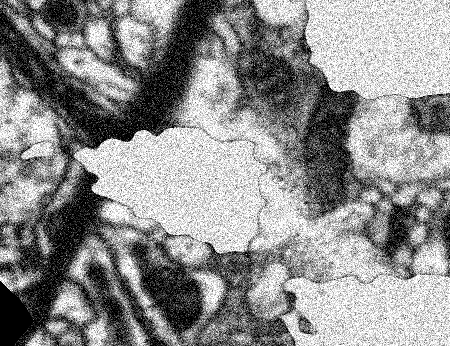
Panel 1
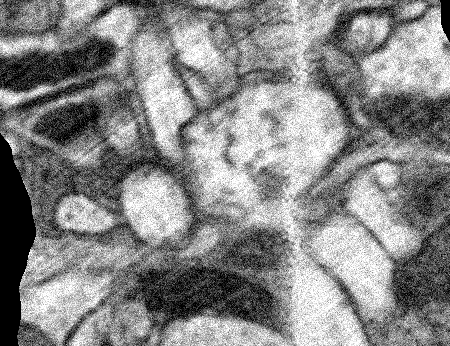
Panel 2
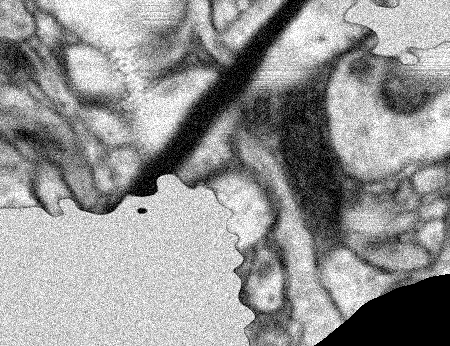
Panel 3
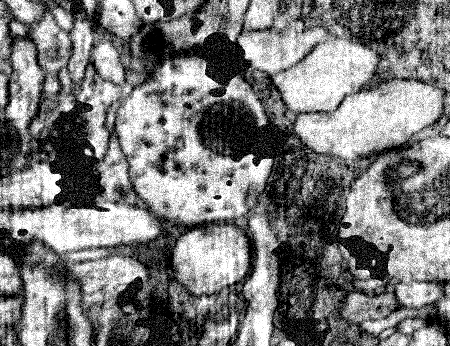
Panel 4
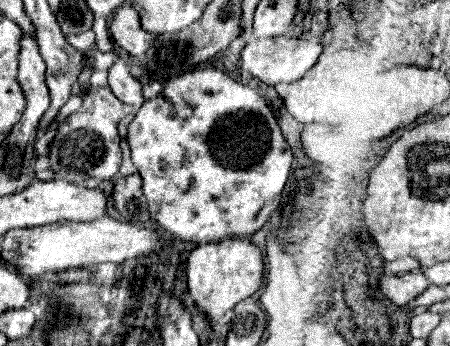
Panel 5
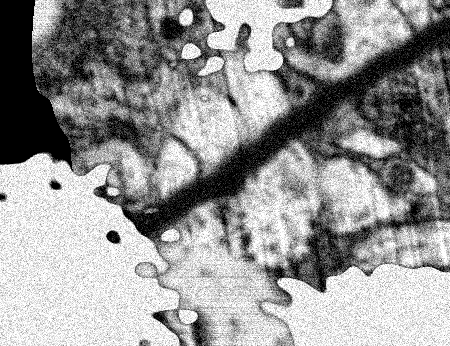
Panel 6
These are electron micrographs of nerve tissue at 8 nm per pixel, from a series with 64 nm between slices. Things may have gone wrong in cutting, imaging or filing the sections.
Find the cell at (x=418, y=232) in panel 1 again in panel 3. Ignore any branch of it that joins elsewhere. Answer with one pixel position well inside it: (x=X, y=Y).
(x=429, y=212)

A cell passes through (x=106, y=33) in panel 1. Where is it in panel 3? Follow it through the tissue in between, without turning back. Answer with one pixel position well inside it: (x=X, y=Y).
(x=53, y=86)

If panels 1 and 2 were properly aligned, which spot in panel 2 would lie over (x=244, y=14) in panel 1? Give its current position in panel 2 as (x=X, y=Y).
(x=326, y=214)

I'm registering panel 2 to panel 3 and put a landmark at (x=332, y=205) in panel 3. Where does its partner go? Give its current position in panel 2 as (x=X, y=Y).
(x=143, y=297)

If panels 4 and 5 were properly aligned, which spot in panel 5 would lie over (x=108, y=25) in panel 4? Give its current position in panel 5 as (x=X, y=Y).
(x=117, y=41)

